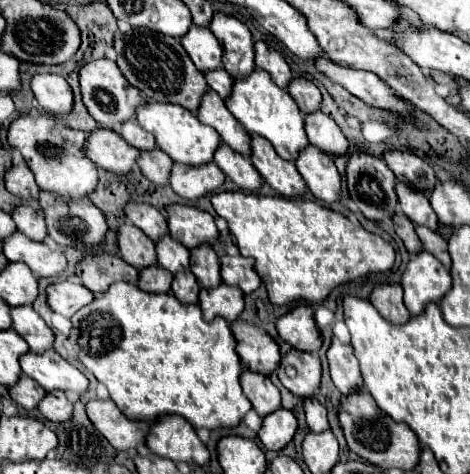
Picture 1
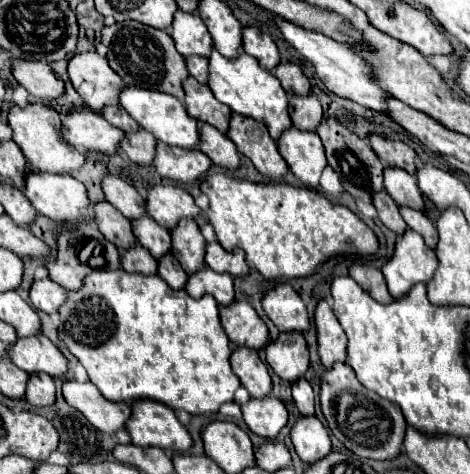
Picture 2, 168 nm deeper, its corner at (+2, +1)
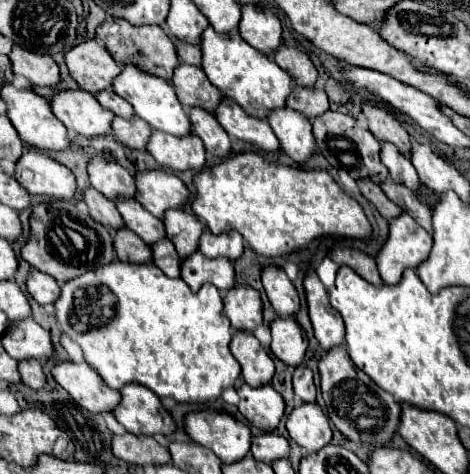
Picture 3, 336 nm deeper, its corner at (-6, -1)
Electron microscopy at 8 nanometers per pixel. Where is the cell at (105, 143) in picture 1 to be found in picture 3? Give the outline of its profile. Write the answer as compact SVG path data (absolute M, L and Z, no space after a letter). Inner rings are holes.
M60 90L50 98L54 116L78 136L104 136L110 132L114 114L96 102L96 96L86 90Z

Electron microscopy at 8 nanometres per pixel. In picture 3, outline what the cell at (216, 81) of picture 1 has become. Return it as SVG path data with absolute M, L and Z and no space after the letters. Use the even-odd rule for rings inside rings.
M176 40L176 54L178 54L178 58L180 58L182 62L186 62L186 64L194 64L194 66L200 66L200 46Z

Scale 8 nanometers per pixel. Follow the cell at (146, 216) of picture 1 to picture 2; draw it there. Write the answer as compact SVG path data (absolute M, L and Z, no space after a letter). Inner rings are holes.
M106 176L102 180L102 190L106 194L106 202L110 202L116 210L120 210L128 220L138 220L148 214L146 200L128 182L116 176Z

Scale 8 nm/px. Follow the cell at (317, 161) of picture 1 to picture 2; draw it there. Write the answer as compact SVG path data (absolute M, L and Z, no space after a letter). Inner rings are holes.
M288 128L280 140L278 150L292 174L308 188L318 188L318 180L328 166L324 146L316 132L300 132L298 128Z

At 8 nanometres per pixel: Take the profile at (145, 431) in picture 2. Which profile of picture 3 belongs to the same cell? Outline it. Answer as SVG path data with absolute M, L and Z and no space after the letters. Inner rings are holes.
M128 384L120 390L122 400L112 410L116 420L132 434L140 436L156 436L156 434L172 434L174 422L170 414L164 410L156 394L140 384Z

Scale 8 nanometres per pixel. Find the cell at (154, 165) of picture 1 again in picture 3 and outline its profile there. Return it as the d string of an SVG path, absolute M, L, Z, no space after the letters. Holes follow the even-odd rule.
M116 116L112 120L112 132L116 134L116 138L122 144L126 144L130 148L136 148L136 150L144 150L146 142L152 134L152 128L138 116L132 116L130 120Z

